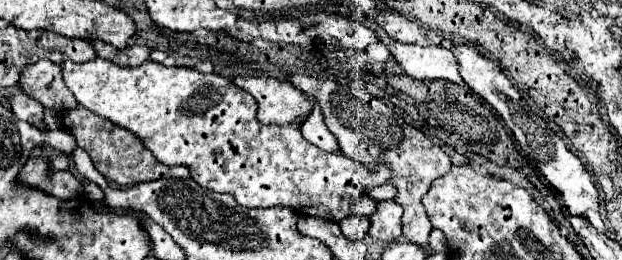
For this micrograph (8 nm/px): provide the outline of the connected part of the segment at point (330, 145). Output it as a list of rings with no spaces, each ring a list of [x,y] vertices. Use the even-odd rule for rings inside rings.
[[[307,95],[307,98],[309,98],[313,104],[313,112],[309,118],[303,122],[303,126],[301,126],[303,138],[307,138],[311,144],[315,144],[317,148],[321,148],[321,150],[325,150],[325,152],[337,152],[337,150],[339,150],[337,138],[327,130],[318,102],[313,96]]]

